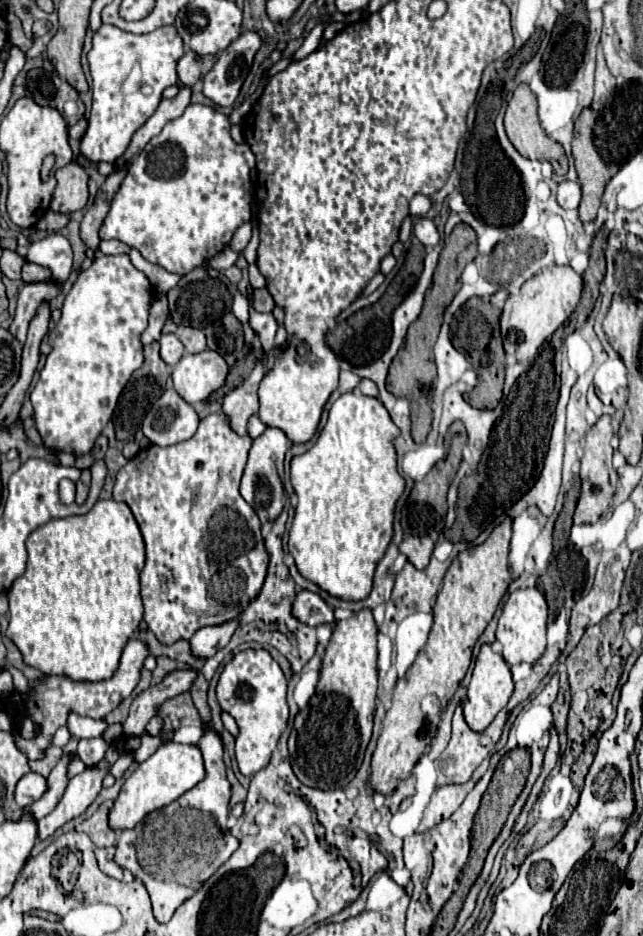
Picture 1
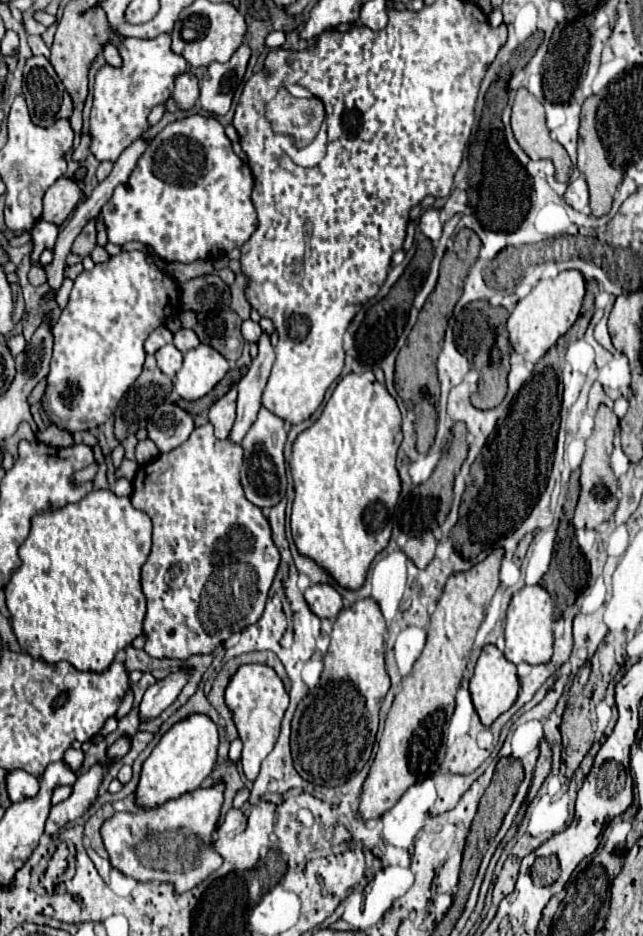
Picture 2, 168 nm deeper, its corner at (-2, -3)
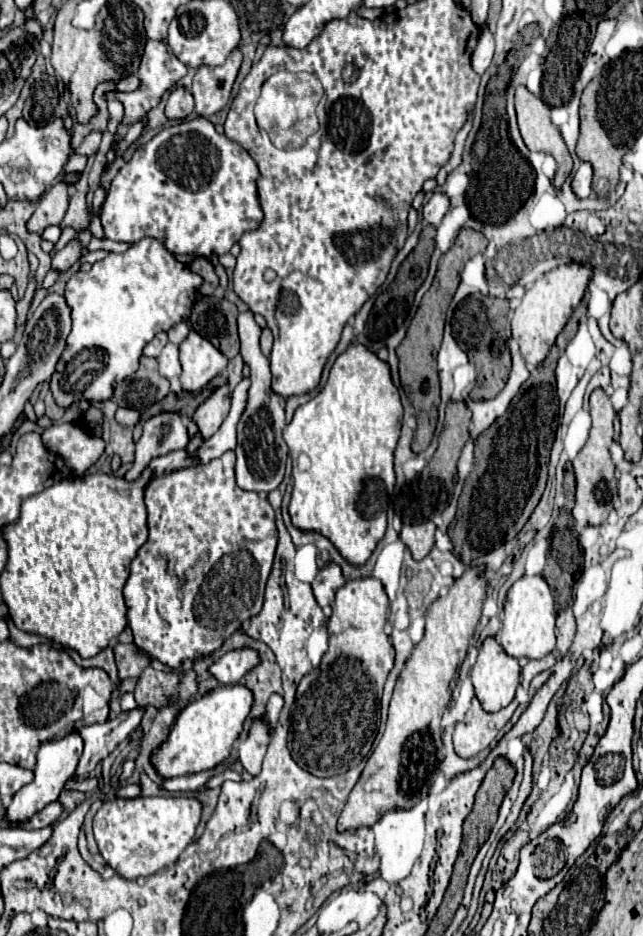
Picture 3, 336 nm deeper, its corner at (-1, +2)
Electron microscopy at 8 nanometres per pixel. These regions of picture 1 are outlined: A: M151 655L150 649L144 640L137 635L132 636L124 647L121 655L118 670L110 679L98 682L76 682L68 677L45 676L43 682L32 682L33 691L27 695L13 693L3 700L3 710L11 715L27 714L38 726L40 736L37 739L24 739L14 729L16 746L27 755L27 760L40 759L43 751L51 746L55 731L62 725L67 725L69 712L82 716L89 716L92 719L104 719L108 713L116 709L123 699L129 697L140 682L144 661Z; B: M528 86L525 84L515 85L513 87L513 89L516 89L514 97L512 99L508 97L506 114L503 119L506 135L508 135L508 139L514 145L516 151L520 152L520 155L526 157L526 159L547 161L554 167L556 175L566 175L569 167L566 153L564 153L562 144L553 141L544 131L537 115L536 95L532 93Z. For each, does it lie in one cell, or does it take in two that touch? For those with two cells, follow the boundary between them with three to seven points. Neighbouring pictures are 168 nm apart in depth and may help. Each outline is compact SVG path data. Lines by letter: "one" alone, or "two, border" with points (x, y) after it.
A: one
B: one

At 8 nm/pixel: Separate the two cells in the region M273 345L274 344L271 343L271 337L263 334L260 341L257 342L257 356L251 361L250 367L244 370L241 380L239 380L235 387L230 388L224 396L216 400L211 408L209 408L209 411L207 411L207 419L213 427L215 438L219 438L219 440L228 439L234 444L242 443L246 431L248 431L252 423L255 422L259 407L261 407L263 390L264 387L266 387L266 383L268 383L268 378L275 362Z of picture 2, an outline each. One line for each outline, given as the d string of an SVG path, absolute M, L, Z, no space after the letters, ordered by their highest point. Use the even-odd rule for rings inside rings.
M261 336L257 342L258 353L251 361L250 367L244 370L241 380L237 383L237 399L235 399L234 425L228 433L228 440L234 444L241 444L252 423L255 422L264 387L275 362L275 353L271 337Z
M237 387L230 388L224 396L216 400L207 411L209 424L214 430L214 437L219 440L228 439L228 433L234 425L235 399L237 399Z

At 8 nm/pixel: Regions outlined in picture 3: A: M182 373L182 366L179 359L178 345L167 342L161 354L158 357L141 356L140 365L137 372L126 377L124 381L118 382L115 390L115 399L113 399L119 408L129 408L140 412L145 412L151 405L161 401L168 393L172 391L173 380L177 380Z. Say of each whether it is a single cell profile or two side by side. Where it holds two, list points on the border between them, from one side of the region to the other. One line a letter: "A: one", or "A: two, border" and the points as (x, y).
A: two, border (156, 358), (158, 371), (171, 381)

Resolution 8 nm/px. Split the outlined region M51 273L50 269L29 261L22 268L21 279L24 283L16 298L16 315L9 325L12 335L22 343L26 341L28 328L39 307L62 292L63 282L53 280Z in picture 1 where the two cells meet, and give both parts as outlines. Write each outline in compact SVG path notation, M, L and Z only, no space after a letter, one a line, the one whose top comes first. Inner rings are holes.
M27 261L22 268L21 279L24 283L38 282L38 281L51 281L53 280L52 272L38 263L30 263Z
M56 280L23 283L16 302L16 315L13 316L9 330L22 343L26 341L28 328L39 307L62 292L63 282Z

